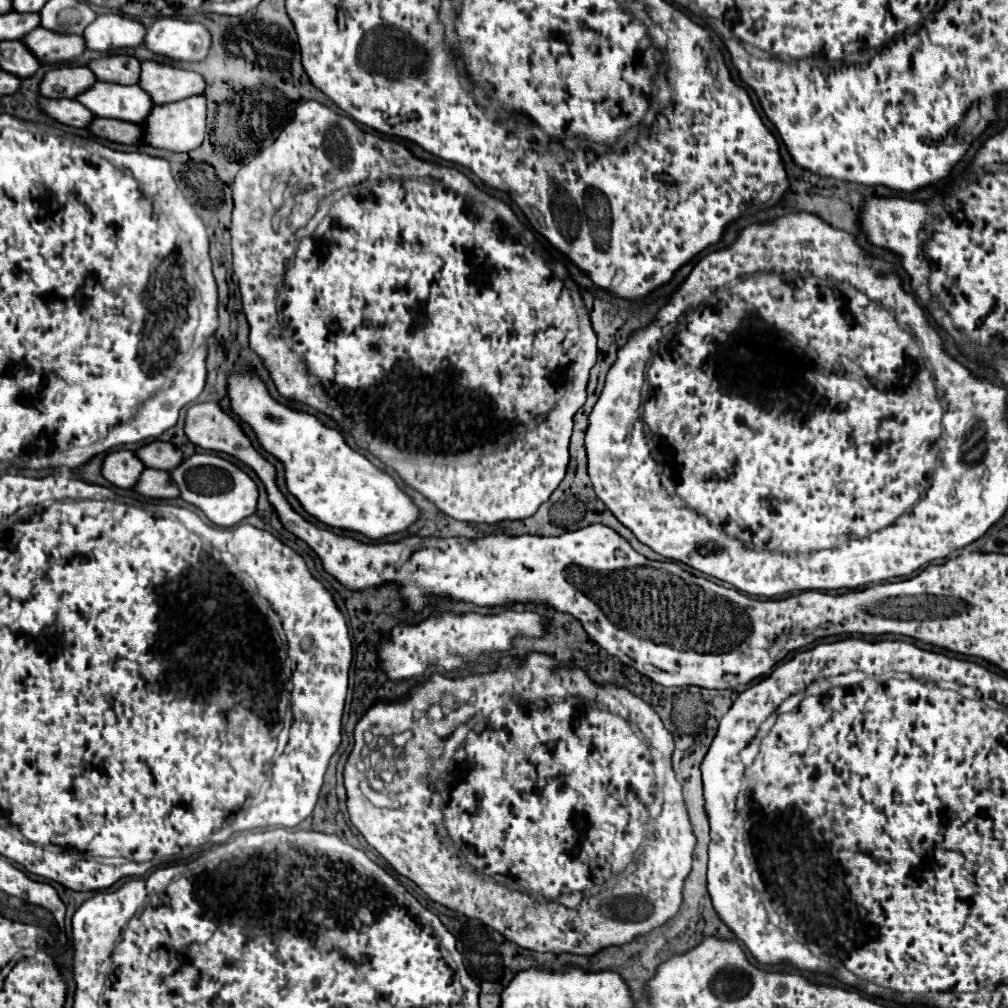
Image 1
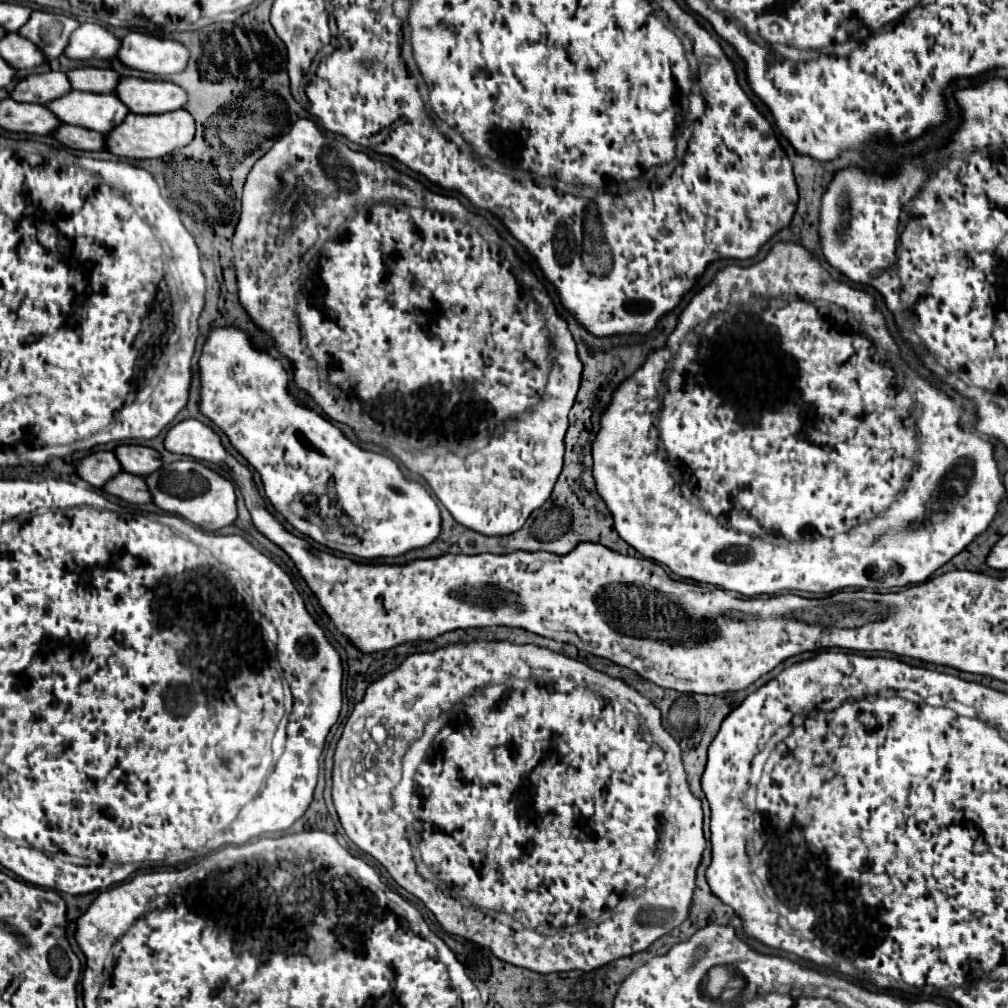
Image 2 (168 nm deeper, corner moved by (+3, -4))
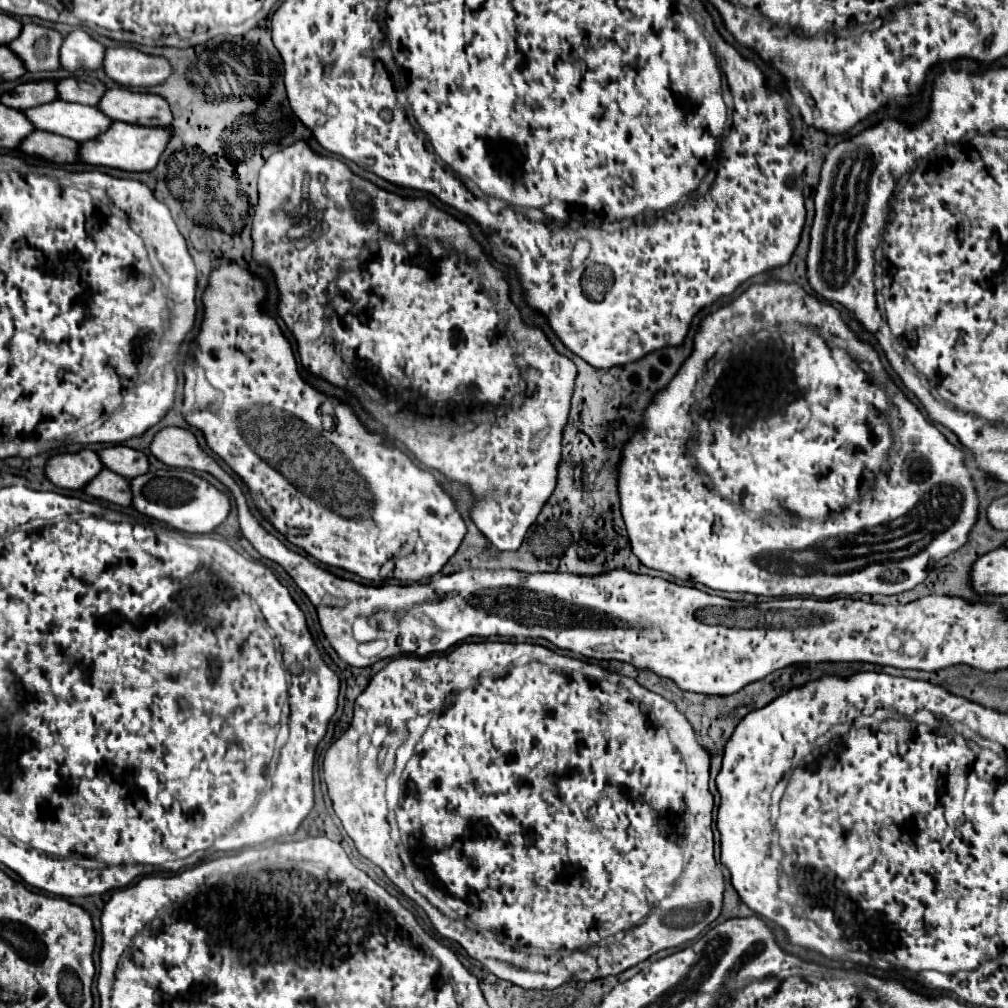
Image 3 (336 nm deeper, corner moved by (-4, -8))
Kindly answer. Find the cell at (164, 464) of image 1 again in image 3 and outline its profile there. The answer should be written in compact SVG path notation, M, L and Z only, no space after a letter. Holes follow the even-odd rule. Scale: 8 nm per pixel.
M106 447L98 451L100 461L106 469L122 475L124 479L134 479L138 475L144 475L148 471L148 459L142 451L134 451L130 447Z

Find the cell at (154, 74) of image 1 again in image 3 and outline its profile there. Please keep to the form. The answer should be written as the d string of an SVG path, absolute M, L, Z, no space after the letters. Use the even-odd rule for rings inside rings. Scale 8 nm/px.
M124 87L108 89L98 103L112 121L142 125L142 127L168 127L172 113L168 103L150 93L134 93Z

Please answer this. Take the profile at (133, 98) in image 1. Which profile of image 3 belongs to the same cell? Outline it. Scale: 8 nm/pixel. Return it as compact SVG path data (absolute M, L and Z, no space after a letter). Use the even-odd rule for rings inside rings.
M58 99L40 107L32 107L24 111L24 115L28 115L28 121L32 121L34 129L62 135L78 143L98 137L112 125L112 121L98 111L98 107L64 103Z

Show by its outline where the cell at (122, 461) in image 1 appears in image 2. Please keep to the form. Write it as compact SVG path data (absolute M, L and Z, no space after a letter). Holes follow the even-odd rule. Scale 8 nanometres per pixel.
M99 451L99 453L93 453L93 455L85 457L79 463L77 473L79 473L81 479L85 479L93 487L101 489L101 487L105 487L105 483L109 479L113 479L117 473L121 473L121 463L115 457L115 453Z

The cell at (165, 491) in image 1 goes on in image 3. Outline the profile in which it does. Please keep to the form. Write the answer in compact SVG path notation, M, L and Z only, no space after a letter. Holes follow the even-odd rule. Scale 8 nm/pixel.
M100 471L100 475L96 479L92 479L92 483L88 483L88 487L84 487L84 493L102 501L110 501L116 505L130 505L132 495L128 489L128 481L120 475L116 475L114 471Z

